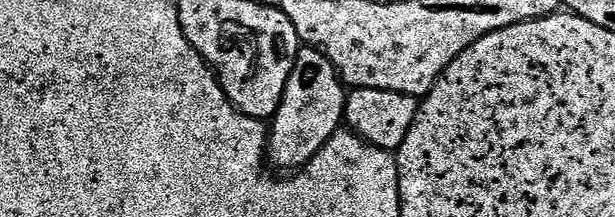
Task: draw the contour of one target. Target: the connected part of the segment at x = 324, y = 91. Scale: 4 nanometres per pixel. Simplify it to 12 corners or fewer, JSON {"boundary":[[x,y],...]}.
{"boundary":[[301,45],[266,150],[307,166],[344,122],[346,86]]}

